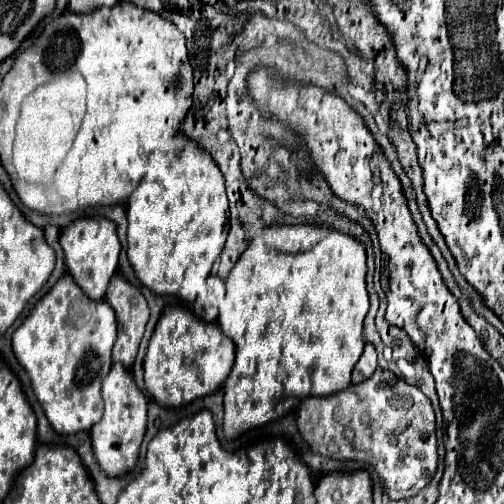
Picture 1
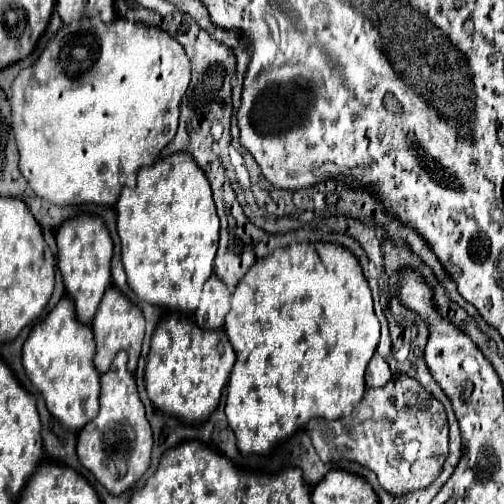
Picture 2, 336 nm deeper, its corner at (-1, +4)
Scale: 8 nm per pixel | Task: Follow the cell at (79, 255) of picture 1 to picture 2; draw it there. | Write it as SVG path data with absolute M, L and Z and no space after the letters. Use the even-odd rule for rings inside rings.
M79 215L67 219L57 231L57 267L63 275L67 295L73 299L77 307L77 321L91 325L99 301L105 289L111 285L111 255L113 255L113 241L101 217L93 215Z

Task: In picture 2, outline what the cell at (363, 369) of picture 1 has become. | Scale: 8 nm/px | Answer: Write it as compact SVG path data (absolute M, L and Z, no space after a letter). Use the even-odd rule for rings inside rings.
M375 353L369 367L367 367L367 373L365 373L367 387L373 387L373 389L383 387L383 385L387 385L391 381L391 377L393 377L393 373L391 373L387 361Z

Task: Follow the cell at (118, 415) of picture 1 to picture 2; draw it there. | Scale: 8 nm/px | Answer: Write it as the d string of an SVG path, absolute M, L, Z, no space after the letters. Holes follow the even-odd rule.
M119 353L107 373L101 375L101 407L99 415L85 425L77 435L79 461L97 477L97 481L113 495L121 495L149 469L153 447L151 425L145 417L145 407L139 399L135 377L127 371L127 357Z

